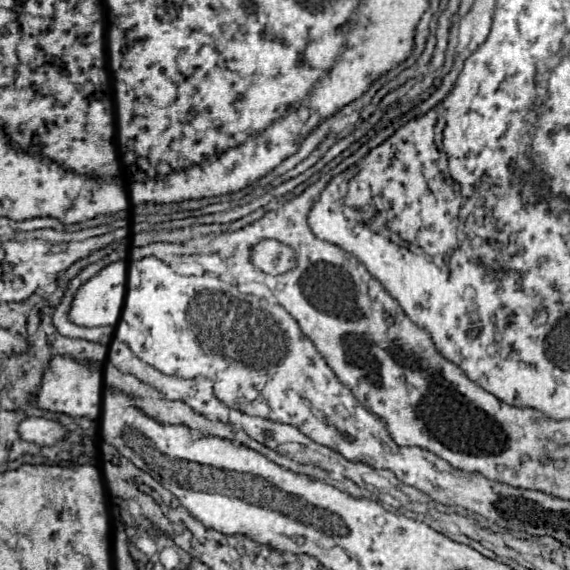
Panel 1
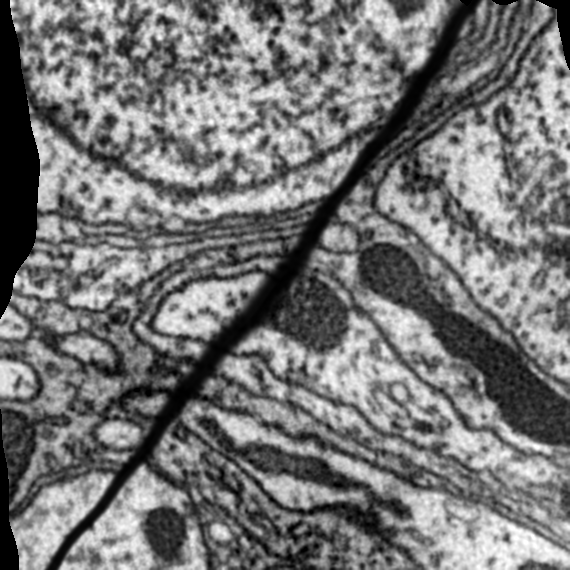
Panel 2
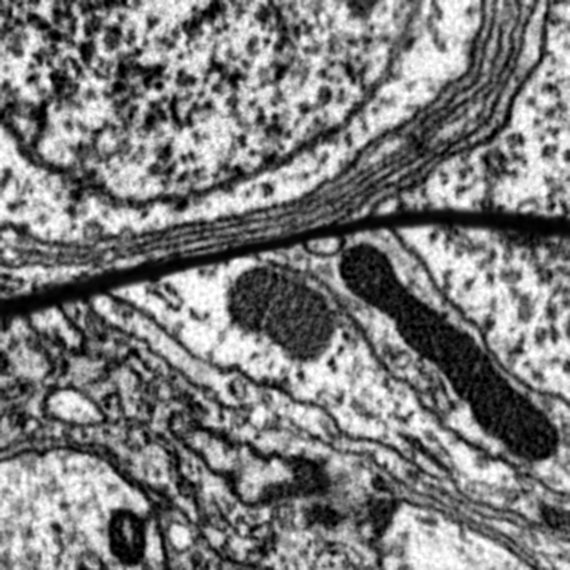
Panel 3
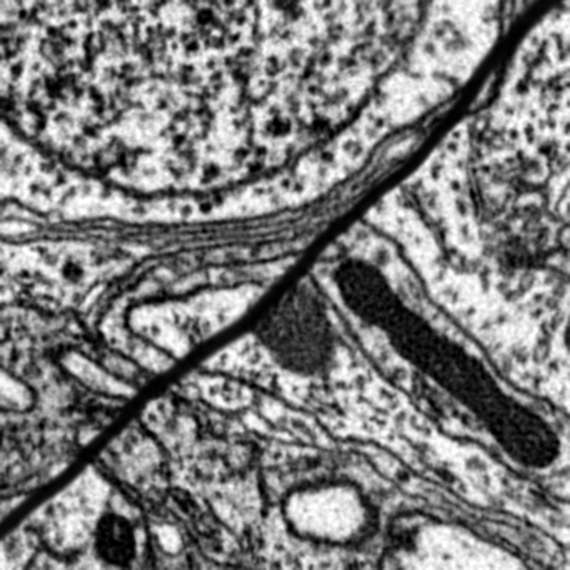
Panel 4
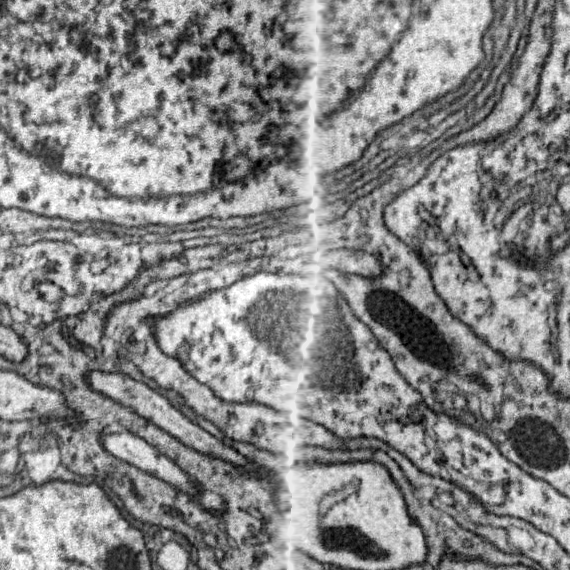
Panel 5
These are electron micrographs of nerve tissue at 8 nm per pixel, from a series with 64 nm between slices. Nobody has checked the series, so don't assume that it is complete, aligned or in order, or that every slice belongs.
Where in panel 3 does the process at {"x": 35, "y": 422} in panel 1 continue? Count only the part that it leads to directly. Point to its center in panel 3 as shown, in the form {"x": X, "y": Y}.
{"x": 70, "y": 406}

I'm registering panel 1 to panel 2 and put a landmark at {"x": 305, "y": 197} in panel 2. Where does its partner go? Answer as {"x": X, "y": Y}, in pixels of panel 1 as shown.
{"x": 208, "y": 195}

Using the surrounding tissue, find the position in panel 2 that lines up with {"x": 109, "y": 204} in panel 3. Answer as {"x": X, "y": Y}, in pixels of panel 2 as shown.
{"x": 156, "y": 192}

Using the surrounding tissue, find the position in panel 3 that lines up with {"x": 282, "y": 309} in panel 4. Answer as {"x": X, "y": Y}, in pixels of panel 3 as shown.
{"x": 295, "y": 306}

